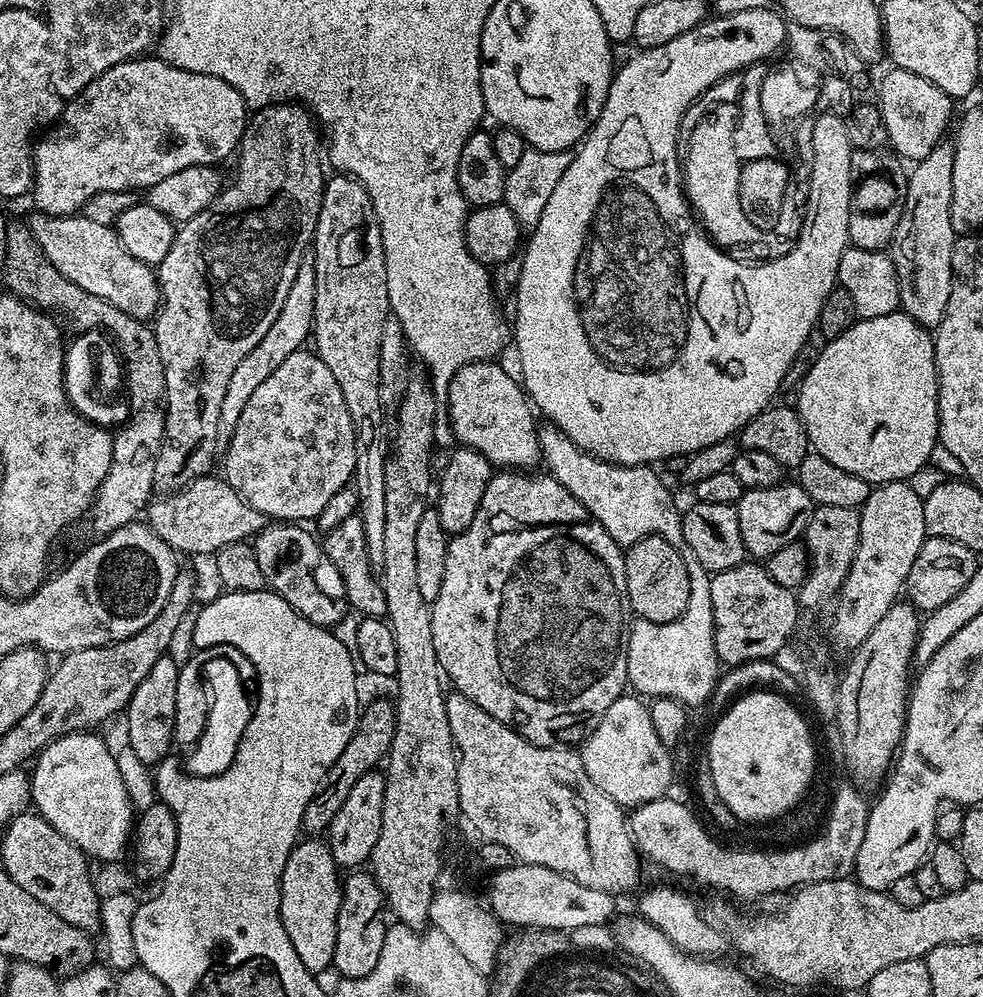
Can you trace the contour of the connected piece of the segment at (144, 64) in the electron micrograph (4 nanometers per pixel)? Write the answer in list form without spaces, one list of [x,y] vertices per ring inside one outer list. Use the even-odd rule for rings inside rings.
[[[148,54],[143,58],[135,60],[123,60],[118,66],[110,66],[110,70],[106,70],[98,78],[94,78],[82,89],[77,96],[67,106],[60,116],[59,123],[49,127],[44,137],[41,135],[34,144],[34,197],[36,196],[35,207],[39,211],[44,212],[47,216],[75,216],[84,207],[84,203],[90,198],[94,198],[94,194],[102,194],[106,190],[122,190],[123,192],[132,192],[141,188],[147,190],[162,178],[167,178],[170,174],[174,174],[178,170],[186,170],[186,166],[194,166],[195,164],[211,164],[219,165],[219,160],[224,160],[228,155],[231,157],[233,153],[240,147],[240,140],[244,137],[244,129],[250,119],[250,109],[245,104],[242,94],[238,94],[238,90],[234,90],[234,86],[230,86],[230,82],[222,82],[222,78],[214,78],[210,74],[194,74],[190,70],[182,70],[178,66],[168,64],[165,60],[157,58],[155,55]]]

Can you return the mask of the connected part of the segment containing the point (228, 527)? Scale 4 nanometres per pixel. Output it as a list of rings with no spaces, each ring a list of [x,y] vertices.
[[[216,474],[199,476],[178,492],[153,499],[146,508],[149,528],[170,546],[173,552],[208,552],[215,554],[224,544],[251,541],[266,526],[266,517],[244,501],[228,481]]]

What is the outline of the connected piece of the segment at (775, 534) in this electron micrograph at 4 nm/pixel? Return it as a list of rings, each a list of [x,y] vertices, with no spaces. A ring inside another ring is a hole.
[[[781,482],[769,488],[747,489],[734,507],[738,514],[738,526],[742,526],[745,553],[752,558],[767,558],[774,554],[774,550],[782,550],[782,546],[790,546],[803,537],[814,505],[810,494],[806,494],[800,484]]]

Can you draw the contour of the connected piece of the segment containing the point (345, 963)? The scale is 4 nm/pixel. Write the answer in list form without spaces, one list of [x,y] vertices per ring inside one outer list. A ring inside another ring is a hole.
[[[356,870],[351,874],[345,875],[342,880],[340,890],[340,905],[338,906],[338,926],[336,927],[336,945],[334,946],[334,958],[332,968],[340,971],[339,974],[346,980],[357,980],[366,978],[370,970],[378,963],[378,954],[382,954],[382,942],[388,933],[388,924],[380,915],[385,915],[386,905],[384,895],[378,886],[375,876],[368,870]]]

